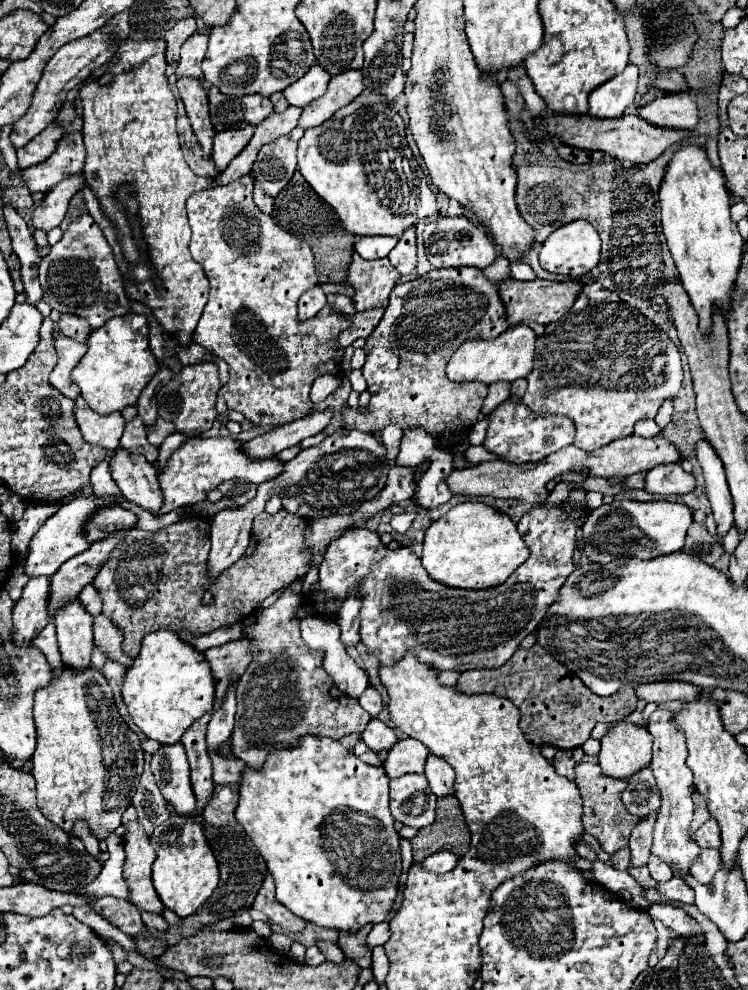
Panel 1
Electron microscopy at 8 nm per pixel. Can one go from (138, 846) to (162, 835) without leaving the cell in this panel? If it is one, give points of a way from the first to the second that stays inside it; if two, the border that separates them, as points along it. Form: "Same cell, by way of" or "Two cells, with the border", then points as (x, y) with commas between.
Two cells, with the border (149, 837), (150, 843), (156, 852), (156, 858), (152, 865), (153, 886), (166, 909)

